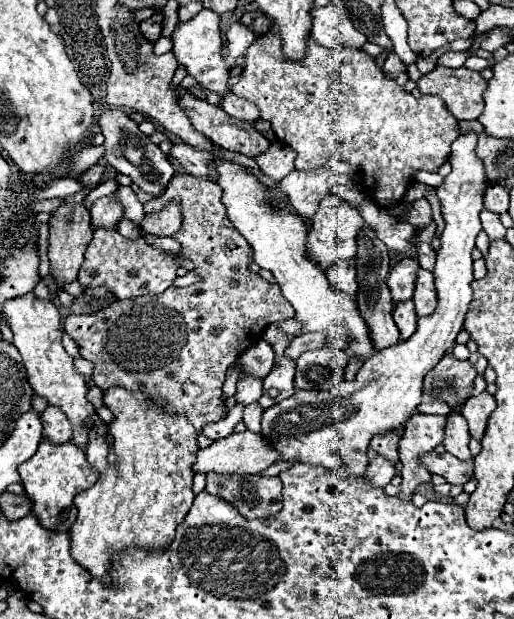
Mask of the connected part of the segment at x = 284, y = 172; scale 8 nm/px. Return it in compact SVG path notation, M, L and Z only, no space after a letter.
M272 142L270 150L266 150L266 154L260 154L256 158L256 164L272 180L282 180L294 170L294 158L296 158L296 152L290 146L282 142Z

